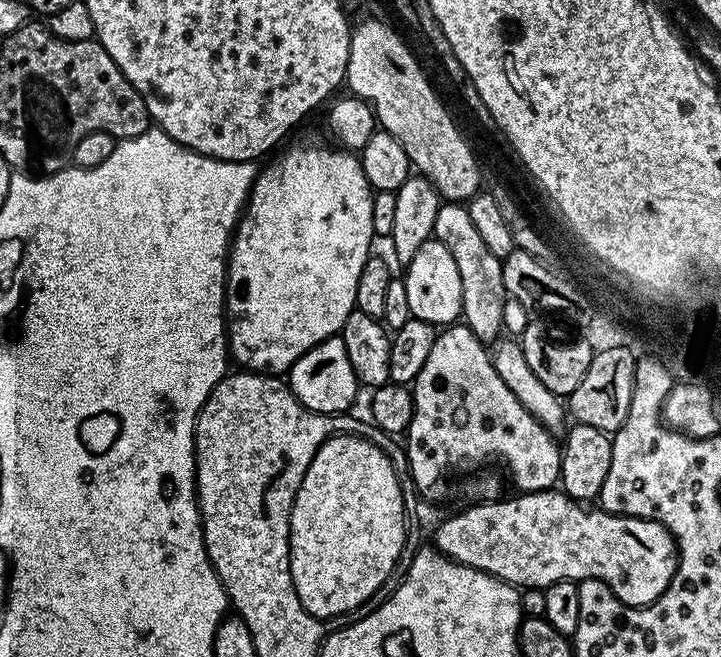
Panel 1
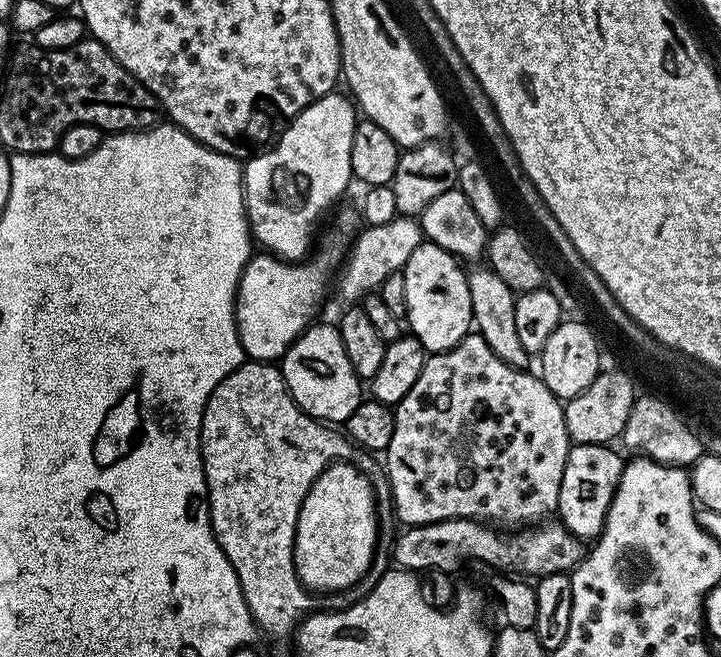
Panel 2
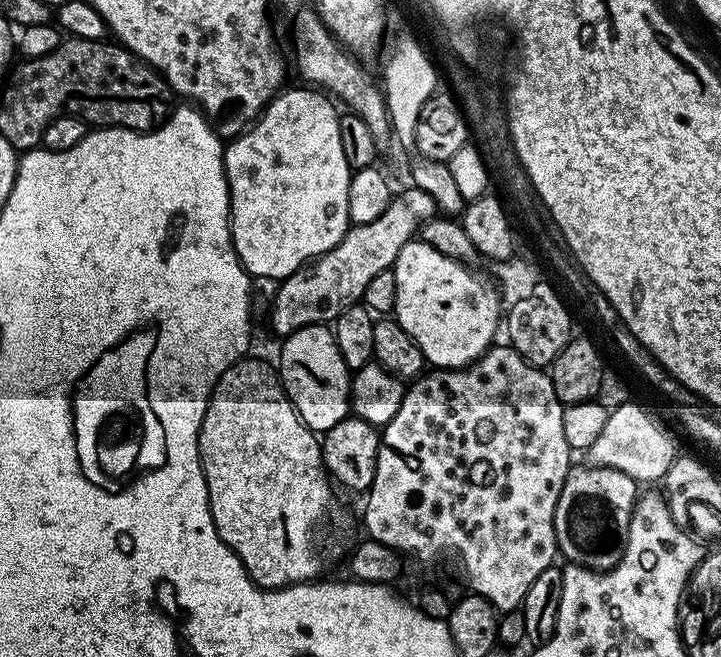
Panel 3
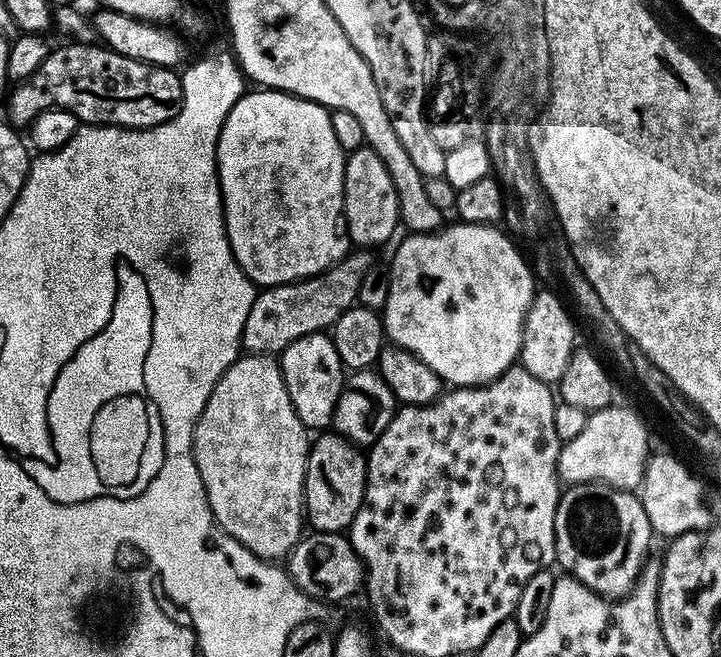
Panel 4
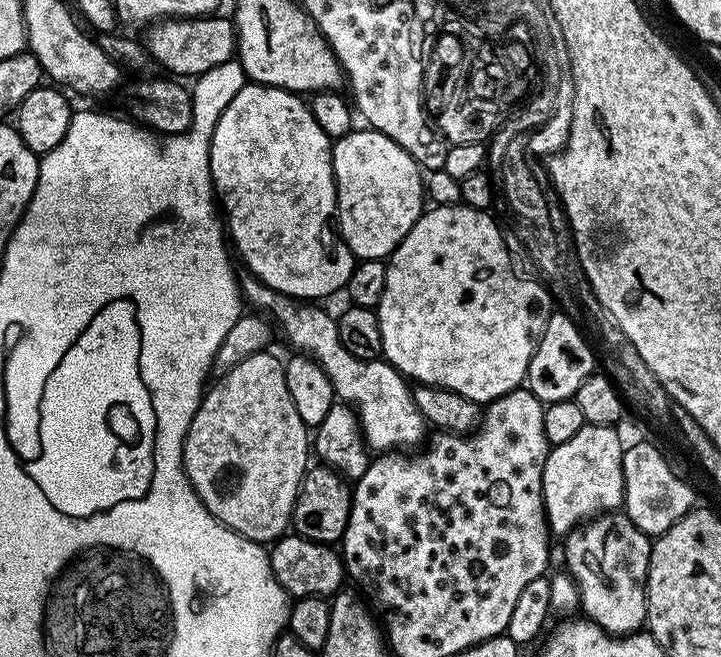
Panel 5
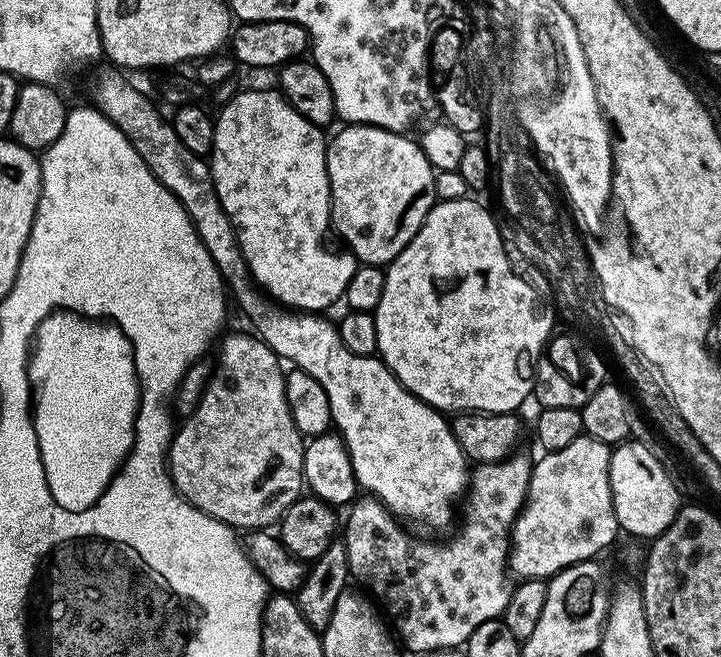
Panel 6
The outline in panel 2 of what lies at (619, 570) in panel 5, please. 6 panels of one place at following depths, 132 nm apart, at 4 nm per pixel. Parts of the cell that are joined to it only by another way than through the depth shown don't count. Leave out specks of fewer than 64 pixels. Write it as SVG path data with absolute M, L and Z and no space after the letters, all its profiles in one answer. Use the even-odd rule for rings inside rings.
M572 444L569 447L566 470L562 474L558 520L581 542L595 541L603 533L606 514L626 463L625 457L620 457L614 449L607 444Z

